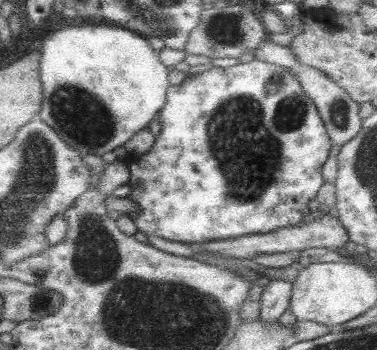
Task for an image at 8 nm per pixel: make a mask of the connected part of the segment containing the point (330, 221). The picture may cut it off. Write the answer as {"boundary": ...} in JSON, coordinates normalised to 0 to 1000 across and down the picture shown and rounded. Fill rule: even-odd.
{"boundary":[[[859,611],[849,623],[828,626],[822,637],[790,637],[780,649],[748,649],[716,666],[645,671],[615,683],[554,689],[533,700],[541,717],[562,726],[594,729],[631,740],[666,740],[674,729],[708,729],[727,723],[798,720],[820,706],[859,706],[859,711],[897,711],[923,686],[918,660],[897,637],[891,620]]]}

